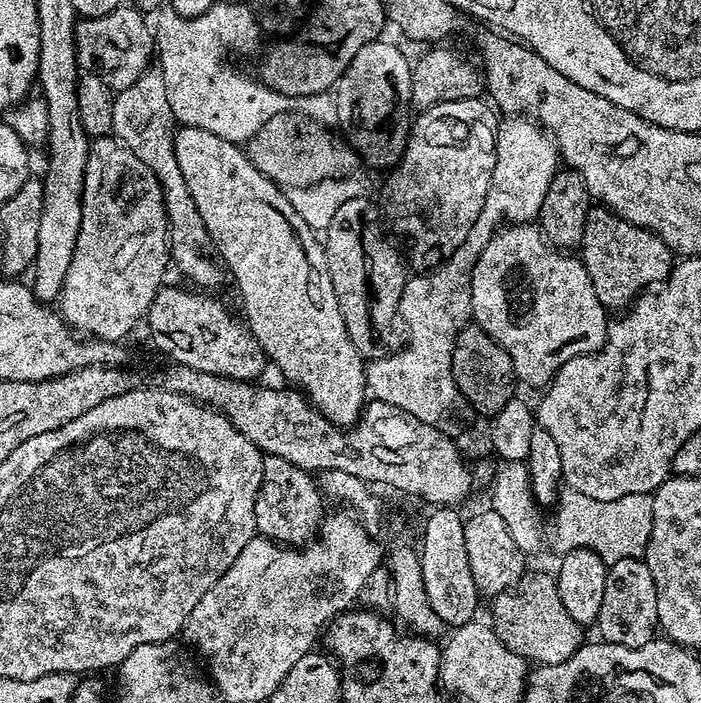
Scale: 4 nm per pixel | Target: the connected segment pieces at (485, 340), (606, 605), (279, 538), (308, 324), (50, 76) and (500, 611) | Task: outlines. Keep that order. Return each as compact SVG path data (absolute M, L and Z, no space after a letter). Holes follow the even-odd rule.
M475 322L469 323L461 332L457 332L452 355L452 373L456 388L464 395L469 409L473 413L481 412L485 418L496 415L506 402L514 398L512 387L517 387L518 381L514 374L514 366L510 362L510 354L490 338L486 330L482 330Z
M631 556L608 565L606 574L606 590L602 594L602 610L598 610L595 631L600 631L599 639L605 644L618 646L646 646L646 642L657 639L660 619L658 618L658 594L654 586L654 574L650 574L650 566L643 559Z
M265 455L262 486L254 502L256 531L281 546L304 546L319 533L325 511L317 477L288 462L286 458ZM321 511L321 512L320 512Z
M180 126L176 130L175 154L178 168L190 186L190 196L202 214L209 241L214 242L215 251L216 248L220 251L223 267L227 271L229 268L236 279L244 303L243 319L252 337L262 346L265 357L271 363L273 360L277 370L289 380L287 383L303 392L327 420L339 428L351 428L360 421L369 395L366 360L346 332L321 237L298 214L293 197L288 197L291 195L281 185L262 174L239 143L216 137L210 130Z
M41 22L40 23L40 71L38 73L38 88L41 88L42 98L48 106L48 143L46 151L49 152L48 156L48 173L42 176L44 182L44 205L42 206L42 222L38 226L38 248L37 254L34 259L32 267L32 275L34 280L30 282L32 292L35 294L39 301L50 304L53 303L60 295L60 291L64 286L64 280L67 270L69 270L70 262L74 258L74 246L78 242L78 234L82 226L82 202L84 201L84 171L88 165L88 150L90 147L90 138L84 132L84 127L80 121L80 111L78 110L78 82L82 75L82 69L76 62L76 28L70 28L68 24L54 24L54 22Z
M525 571L524 577L516 583L515 588L495 597L491 604L490 623L498 638L502 638L502 642L507 648L514 650L514 654L533 665L566 662L566 658L570 658L570 654L577 652L580 645L585 643L585 629L574 622L574 618L570 618L569 611L562 604L562 598L558 596L556 578L551 571Z

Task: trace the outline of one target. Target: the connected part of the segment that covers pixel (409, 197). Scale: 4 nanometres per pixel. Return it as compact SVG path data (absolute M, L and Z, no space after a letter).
M480 98L455 100L423 109L419 113L420 117L411 121L408 145L404 147L400 163L387 173L388 181L384 184L387 223L392 223L408 239L406 256L417 273L427 274L439 268L447 257L454 254L454 250L458 250L458 246L462 246L462 242L466 242L466 234L470 234L470 226L474 226L478 210L482 210L486 190L490 190L490 178L494 174L496 161L498 116L482 101Z

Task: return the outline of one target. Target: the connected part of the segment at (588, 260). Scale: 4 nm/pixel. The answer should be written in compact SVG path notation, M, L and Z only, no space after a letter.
M599 211L588 213L578 255L584 261L586 274L590 274L600 305L605 310L624 310L645 290L667 281L674 267L674 253L649 228L634 226L610 211Z

